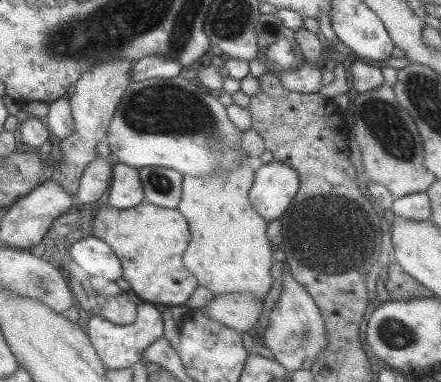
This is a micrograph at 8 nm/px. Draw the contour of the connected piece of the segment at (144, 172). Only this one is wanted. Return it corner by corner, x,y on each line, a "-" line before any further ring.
154,166
138,170
146,202
165,208
179,206
182,197
182,173
168,167

